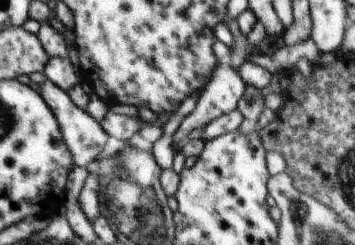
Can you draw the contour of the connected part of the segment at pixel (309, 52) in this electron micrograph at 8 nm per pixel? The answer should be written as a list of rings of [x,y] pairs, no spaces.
[[[311,38],[293,45],[284,45],[271,55],[251,53],[247,61],[265,68],[272,76],[291,71],[301,58],[308,59],[313,64],[319,64],[321,52]]]

